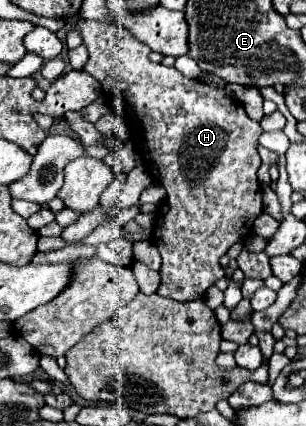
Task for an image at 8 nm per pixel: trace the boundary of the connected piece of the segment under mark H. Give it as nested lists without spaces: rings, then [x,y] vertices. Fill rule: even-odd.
[[[78,20],[76,24],[68,24],[68,28],[78,28],[80,34],[82,34],[82,40],[84,40],[84,46],[88,48],[88,62],[84,64],[84,72],[88,72],[90,76],[94,76],[100,84],[102,84],[102,90],[104,92],[110,92],[114,102],[118,104],[118,96],[120,100],[124,100],[122,108],[126,114],[130,114],[130,140],[136,148],[136,152],[140,154],[144,166],[150,170],[150,176],[154,182],[158,182],[160,186],[166,188],[166,204],[162,208],[162,222],[158,226],[156,222],[156,228],[154,228],[154,244],[156,248],[160,250],[160,256],[162,256],[162,268],[160,268],[160,276],[162,276],[162,284],[158,288],[158,296],[164,296],[164,298],[172,298],[172,300],[178,300],[178,302],[190,302],[190,300],[198,300],[204,296],[204,292],[214,286],[216,280],[220,280],[224,276],[224,270],[220,266],[220,258],[228,252],[228,248],[236,242],[242,242],[250,232],[252,232],[252,222],[254,218],[258,218],[262,214],[262,188],[258,184],[258,178],[256,178],[256,172],[262,164],[260,156],[258,156],[258,150],[256,150],[256,144],[258,144],[258,136],[262,132],[260,124],[250,120],[244,112],[242,106],[236,106],[238,100],[232,98],[230,94],[226,94],[224,90],[220,88],[214,88],[214,86],[208,86],[206,82],[202,80],[190,80],[190,78],[184,78],[176,68],[166,68],[162,64],[154,64],[148,60],[148,54],[150,54],[150,48],[142,42],[138,42],[126,28],[122,28],[120,24],[114,24],[114,22],[102,22],[102,20],[92,20],[92,22],[86,22],[86,20]]]

